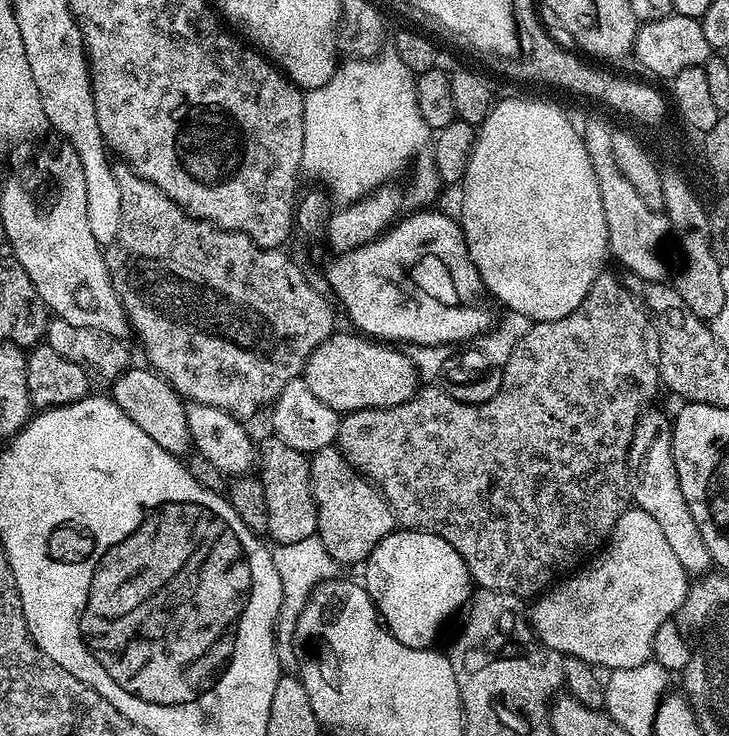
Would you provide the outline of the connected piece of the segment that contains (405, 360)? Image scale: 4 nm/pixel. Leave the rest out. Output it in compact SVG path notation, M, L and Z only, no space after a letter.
M351 331L340 332L323 340L304 362L304 371L302 378L306 382L306 386L310 386L310 390L314 390L315 396L322 402L326 402L326 406L330 406L336 412L347 414L354 410L366 410L367 408L389 408L390 406L398 406L402 402L406 402L418 391L418 373L414 365L412 365L411 355L399 352L399 347L389 346L387 343L381 342L375 338L365 338L360 334L353 334Z

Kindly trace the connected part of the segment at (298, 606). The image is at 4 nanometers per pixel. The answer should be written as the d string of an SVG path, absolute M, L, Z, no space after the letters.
M316 535L297 542L276 544L271 549L271 553L274 568L278 570L283 590L282 606L279 607L275 625L275 653L278 654L281 673L283 675L297 675L302 663L298 642L295 638L297 620L301 616L313 587L333 579L339 573L337 571L340 570L340 566Z

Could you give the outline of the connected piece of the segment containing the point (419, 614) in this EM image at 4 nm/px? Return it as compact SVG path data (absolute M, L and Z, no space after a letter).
M394 530L370 553L362 583L389 632L411 648L432 648L444 620L469 603L474 588L463 558L440 536L419 530Z

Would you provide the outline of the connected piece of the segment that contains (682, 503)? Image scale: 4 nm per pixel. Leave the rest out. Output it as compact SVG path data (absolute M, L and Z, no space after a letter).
M651 410L641 415L628 451L628 474L632 478L632 500L635 507L646 510L646 514L658 522L666 543L674 550L678 562L682 562L685 572L707 573L713 567L712 555L710 550L706 550L706 542L698 530L698 522L694 522L694 514L690 514L690 506L686 506L686 498L682 498L682 486L678 482L674 466L669 417Z

